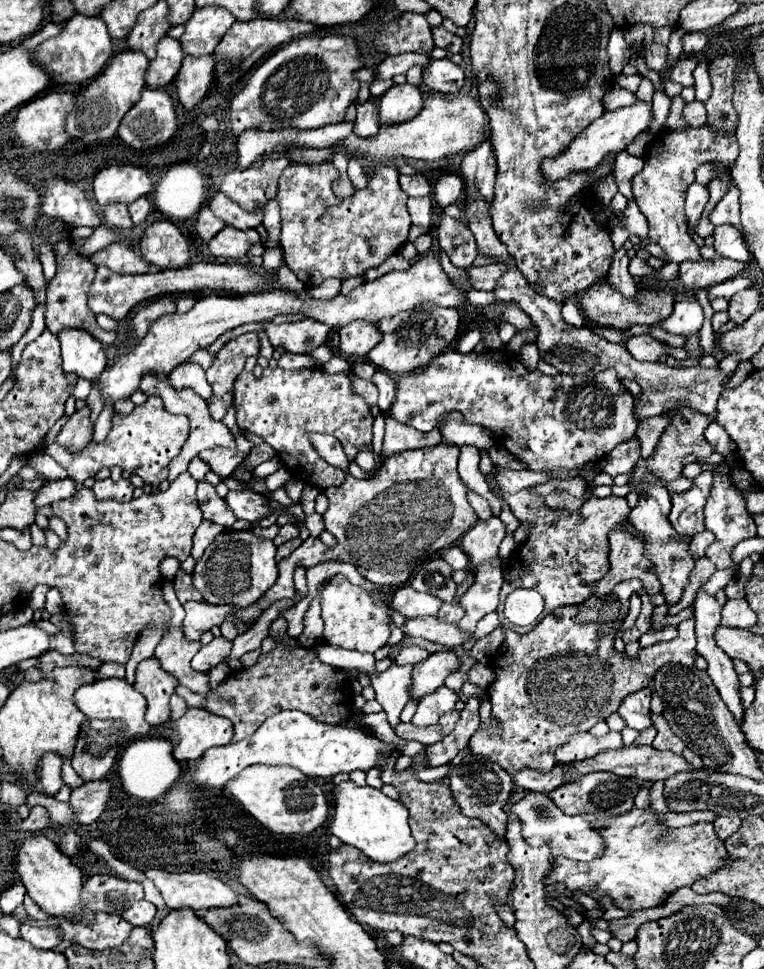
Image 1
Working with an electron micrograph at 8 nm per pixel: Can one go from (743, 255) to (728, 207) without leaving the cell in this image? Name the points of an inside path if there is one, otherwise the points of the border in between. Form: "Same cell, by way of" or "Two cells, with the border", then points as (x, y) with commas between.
Two cells, with the border (715, 227), (729, 223), (729, 225), (737, 227), (744, 238)

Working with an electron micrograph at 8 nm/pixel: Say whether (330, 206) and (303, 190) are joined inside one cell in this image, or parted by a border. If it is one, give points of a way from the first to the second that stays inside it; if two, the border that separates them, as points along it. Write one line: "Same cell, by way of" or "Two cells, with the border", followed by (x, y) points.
Same cell, by way of (315, 207), (302, 212), (295, 194)

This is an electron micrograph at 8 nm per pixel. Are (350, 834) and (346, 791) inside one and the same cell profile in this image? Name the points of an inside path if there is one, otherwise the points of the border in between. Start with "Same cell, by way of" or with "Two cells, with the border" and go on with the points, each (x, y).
Same cell, by way of (354, 824)

